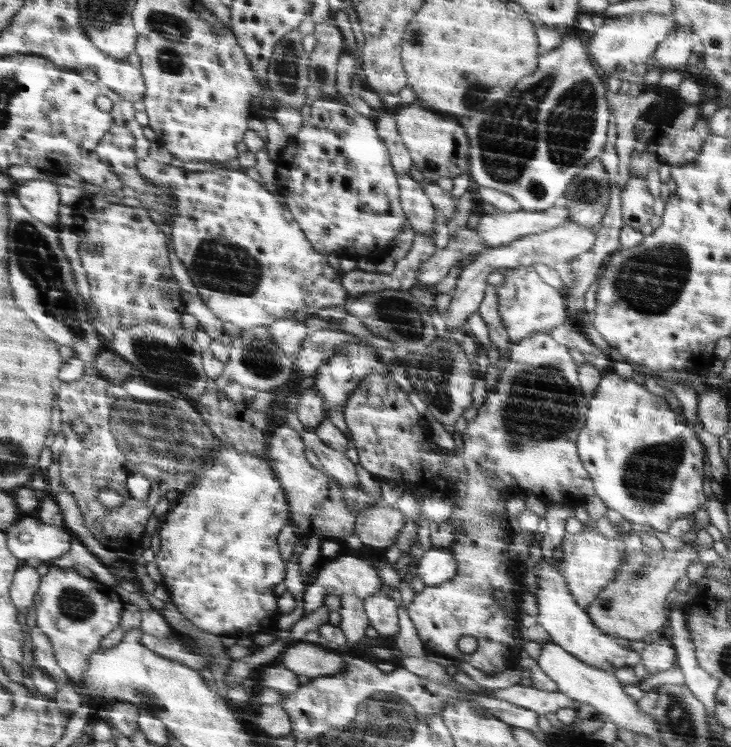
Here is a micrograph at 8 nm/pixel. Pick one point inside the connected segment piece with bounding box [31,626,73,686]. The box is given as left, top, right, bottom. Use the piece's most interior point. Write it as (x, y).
(44, 651)

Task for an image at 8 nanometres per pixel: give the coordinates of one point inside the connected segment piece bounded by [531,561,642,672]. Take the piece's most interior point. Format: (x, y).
(568, 624)

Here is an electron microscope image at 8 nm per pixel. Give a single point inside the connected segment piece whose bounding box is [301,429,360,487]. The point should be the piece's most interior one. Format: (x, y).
(341, 469)

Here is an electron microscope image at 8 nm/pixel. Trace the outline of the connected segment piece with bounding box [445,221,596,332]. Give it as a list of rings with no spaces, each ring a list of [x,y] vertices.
[[[566,221],[565,224],[551,228],[546,232],[528,234],[506,246],[499,246],[481,252],[471,262],[465,263],[457,279],[454,296],[452,296],[448,306],[448,321],[445,322],[447,329],[451,332],[453,328],[464,328],[468,317],[477,313],[478,307],[485,297],[485,288],[488,285],[486,277],[490,272],[500,271],[502,268],[527,267],[534,262],[559,267],[562,262],[569,262],[588,252],[594,246],[595,240],[596,234],[591,227],[584,227],[576,222]]]

